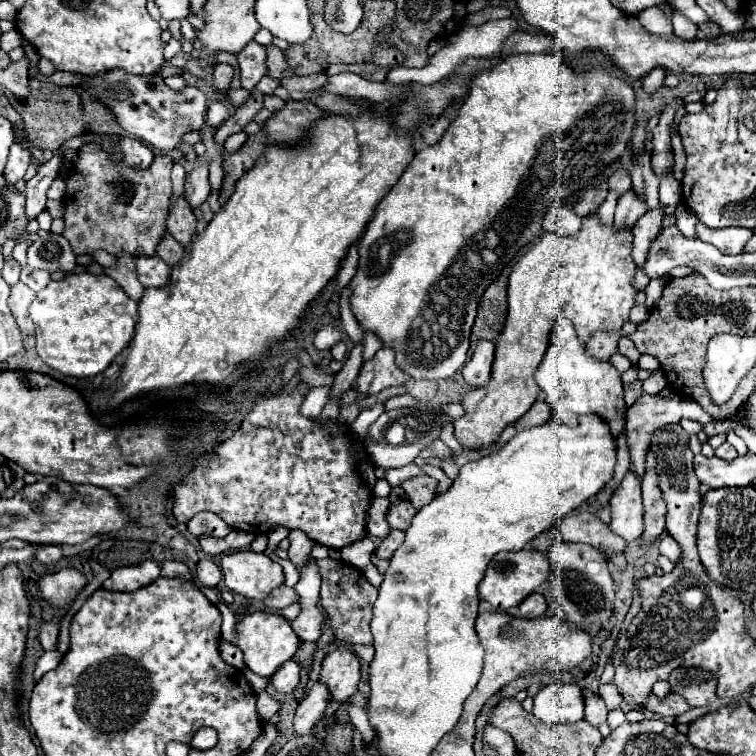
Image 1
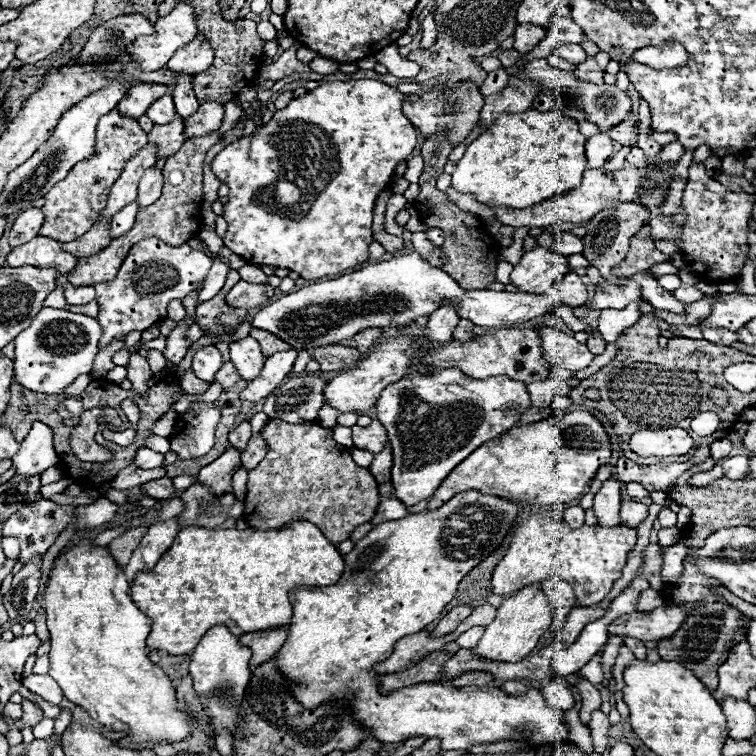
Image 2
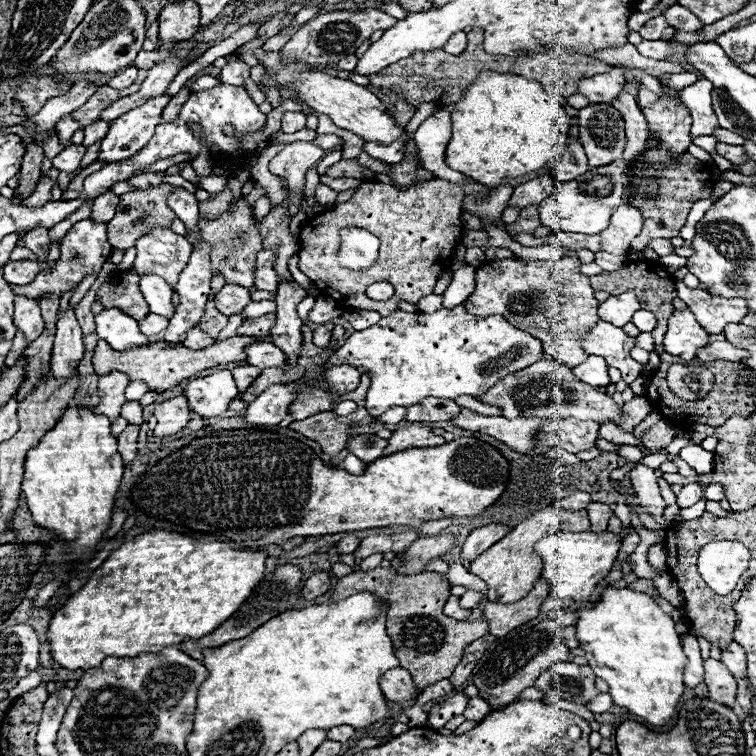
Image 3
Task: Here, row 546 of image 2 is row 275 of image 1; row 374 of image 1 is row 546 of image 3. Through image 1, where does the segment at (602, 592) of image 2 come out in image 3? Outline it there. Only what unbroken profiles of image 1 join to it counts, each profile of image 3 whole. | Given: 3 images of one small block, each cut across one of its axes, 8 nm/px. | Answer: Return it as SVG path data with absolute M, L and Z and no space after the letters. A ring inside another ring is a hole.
M552 506L552 508L540 510L534 516L522 520L508 536L498 540L492 548L484 550L478 558L474 558L470 562L470 572L480 576L488 584L488 592L486 592L488 600L500 602L500 604L512 604L512 602L518 602L520 598L524 598L532 590L532 584L536 582L536 578L540 576L540 572L544 568L542 558L534 552L534 544L540 538L562 532L562 530L566 530L566 532L588 532L590 522L588 522L586 510L568 512L562 506Z

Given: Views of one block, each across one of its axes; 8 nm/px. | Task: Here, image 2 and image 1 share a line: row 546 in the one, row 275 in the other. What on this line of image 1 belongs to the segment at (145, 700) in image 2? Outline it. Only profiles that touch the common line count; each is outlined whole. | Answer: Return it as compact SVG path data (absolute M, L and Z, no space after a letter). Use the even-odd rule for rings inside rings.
M76 272L66 274L58 282L50 282L44 290L38 292L34 302L30 304L30 318L36 326L36 352L38 356L54 370L76 376L76 378L88 378L104 372L112 360L128 346L128 342L134 336L134 320L126 312L128 296L112 278L106 274L90 274L90 272Z

